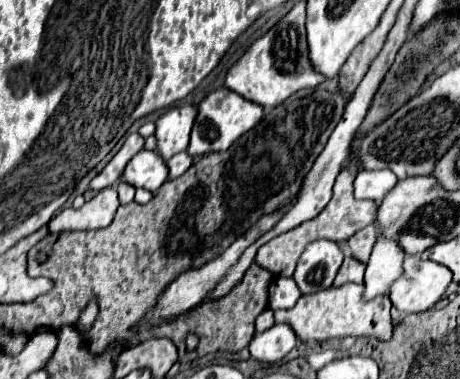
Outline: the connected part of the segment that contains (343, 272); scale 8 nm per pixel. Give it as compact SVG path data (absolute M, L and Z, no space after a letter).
M345 256L343 260L343 266L339 268L337 272L337 278L335 278L335 286L341 286L341 284L347 284L347 282L357 282L361 284L363 282L363 274L365 274L365 264L355 260L353 256Z

